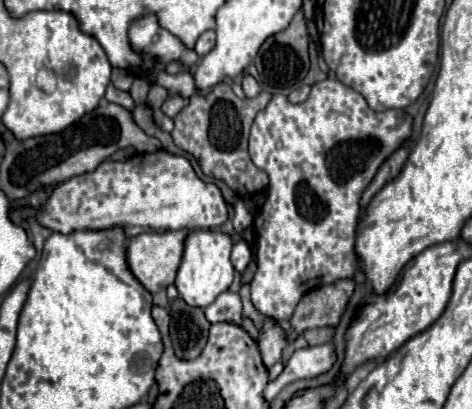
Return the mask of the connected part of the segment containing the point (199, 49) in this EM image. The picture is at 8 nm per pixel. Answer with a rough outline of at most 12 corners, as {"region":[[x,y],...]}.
{"region":[[207,30],[199,36],[195,52],[205,56],[215,48],[215,32]]}

